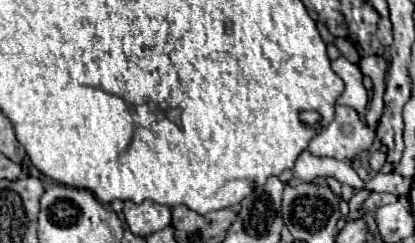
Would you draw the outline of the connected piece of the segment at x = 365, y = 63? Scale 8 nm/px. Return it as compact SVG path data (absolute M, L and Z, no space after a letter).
M361 56L359 60L359 68L365 76L369 76L373 80L373 96L381 98L383 90L385 90L385 72L387 72L387 62L383 56Z

